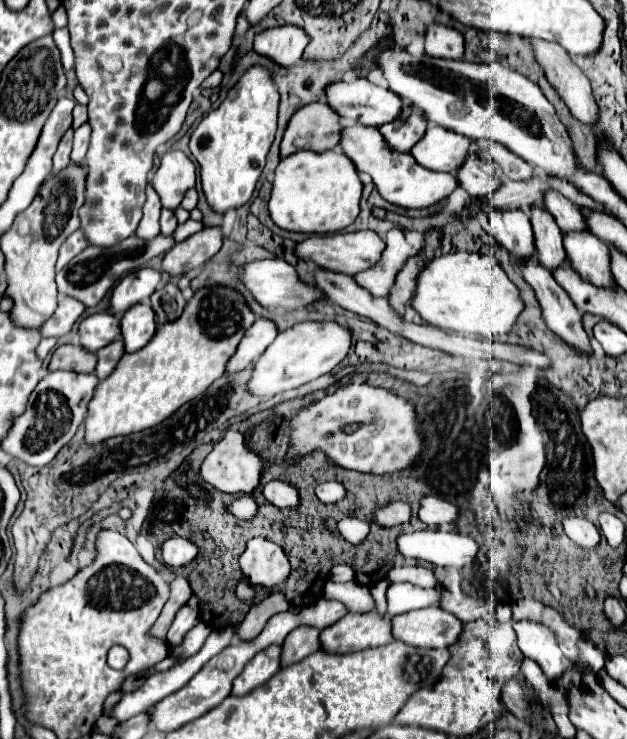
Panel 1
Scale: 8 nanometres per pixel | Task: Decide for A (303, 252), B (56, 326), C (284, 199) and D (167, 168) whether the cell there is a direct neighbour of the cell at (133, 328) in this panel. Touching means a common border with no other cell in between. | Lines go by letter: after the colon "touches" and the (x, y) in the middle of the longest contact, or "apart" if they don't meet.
A: apart
B: apart
C: apart
D: apart

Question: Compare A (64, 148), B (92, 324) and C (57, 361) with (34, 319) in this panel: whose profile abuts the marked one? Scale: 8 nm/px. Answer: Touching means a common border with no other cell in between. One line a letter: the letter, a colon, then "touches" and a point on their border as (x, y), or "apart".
A: touches (62, 168)
B: apart
C: apart

